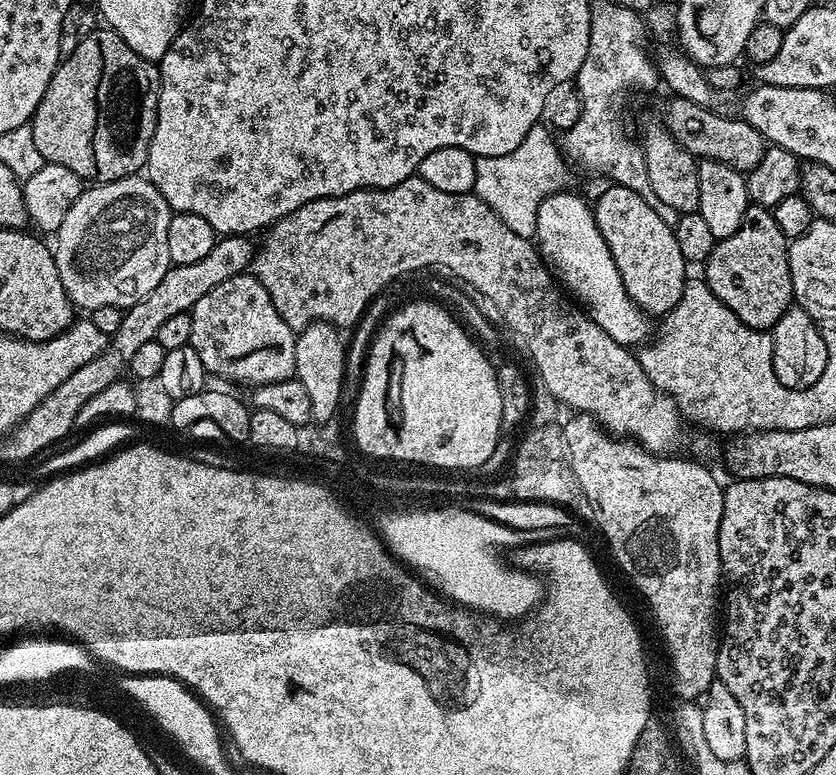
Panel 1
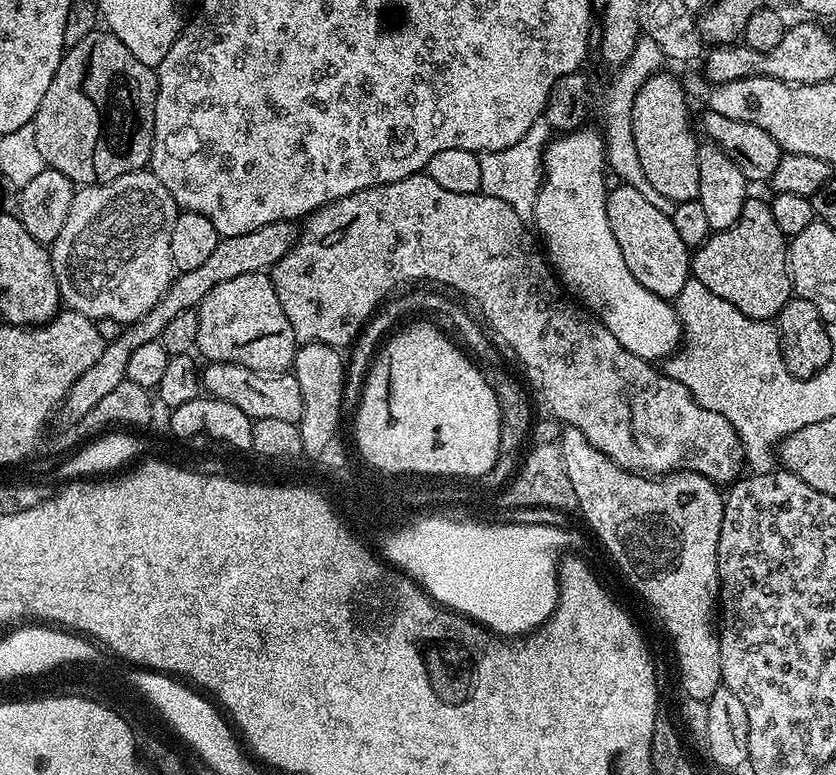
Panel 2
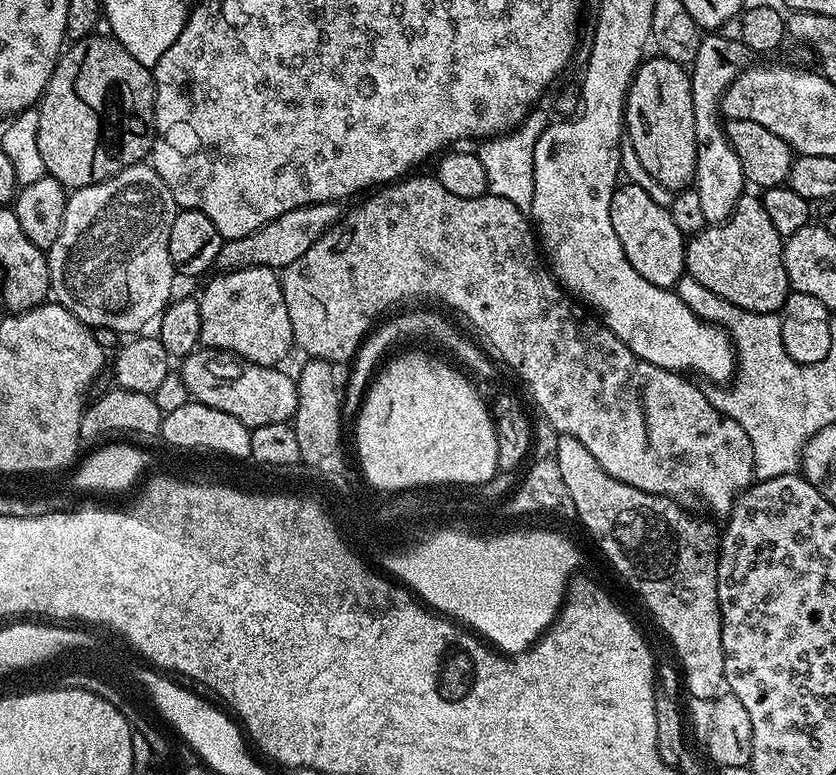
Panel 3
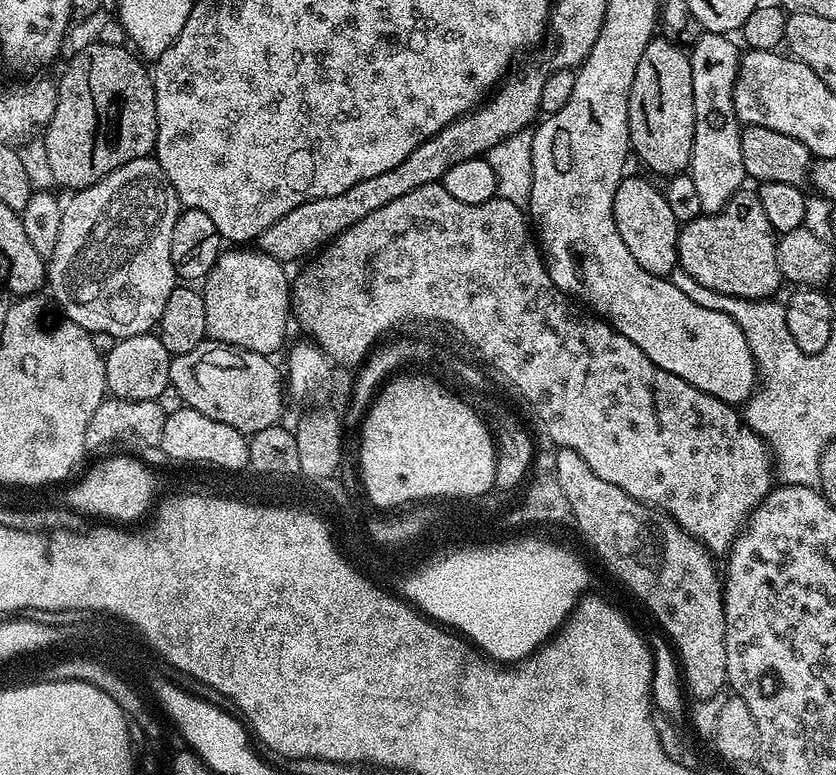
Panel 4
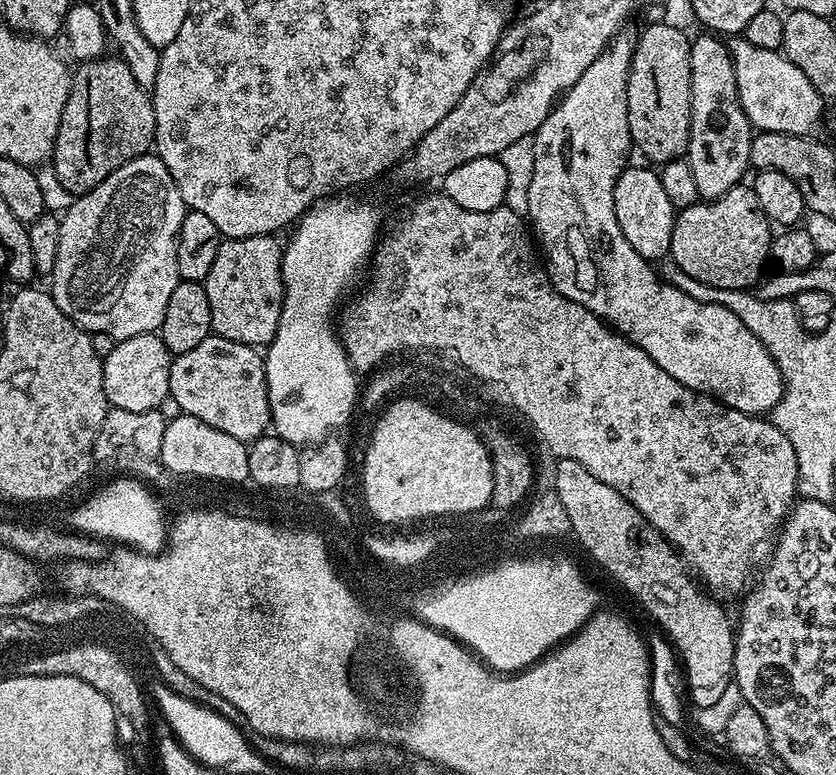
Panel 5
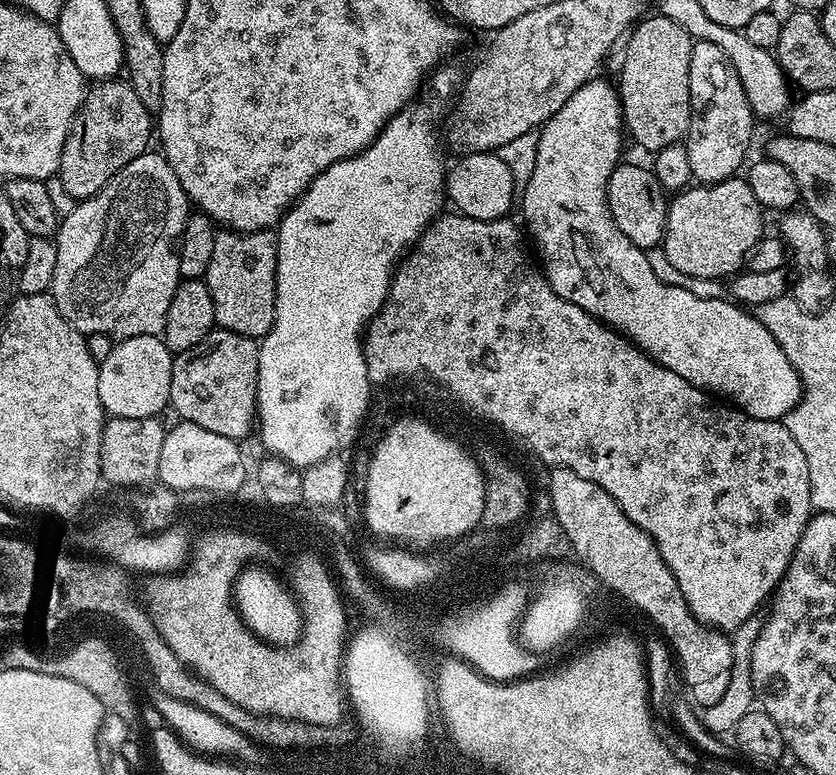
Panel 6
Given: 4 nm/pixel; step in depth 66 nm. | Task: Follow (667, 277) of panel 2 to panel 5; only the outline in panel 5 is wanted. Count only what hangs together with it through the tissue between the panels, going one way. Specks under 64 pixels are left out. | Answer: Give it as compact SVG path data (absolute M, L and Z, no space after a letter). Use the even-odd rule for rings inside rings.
M625 167L624 173L614 182L614 218L626 234L626 242L642 254L649 262L660 262L670 253L670 238L674 230L676 212L670 198L666 198L666 189L660 181L659 171L648 168ZM652 170L652 172L651 172Z

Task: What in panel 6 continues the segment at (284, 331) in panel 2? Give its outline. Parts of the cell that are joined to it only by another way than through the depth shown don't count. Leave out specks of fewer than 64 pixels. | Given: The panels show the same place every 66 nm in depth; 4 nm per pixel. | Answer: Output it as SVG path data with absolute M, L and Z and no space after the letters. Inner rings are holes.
M220 230L216 233L214 250L210 253L210 266L203 276L214 302L216 328L225 328L234 334L262 338L274 326L276 317L276 234L275 231L234 232Z

